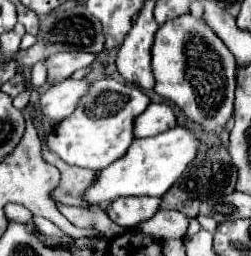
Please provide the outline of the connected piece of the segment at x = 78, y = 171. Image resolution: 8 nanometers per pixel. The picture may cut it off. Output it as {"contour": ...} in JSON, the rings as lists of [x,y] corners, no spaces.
{"contour":[[[44,146],[44,160],[54,164],[62,178],[60,178],[60,186],[56,190],[52,190],[52,198],[56,202],[62,202],[62,204],[72,204],[72,206],[92,206],[88,204],[82,194],[84,190],[88,190],[94,180],[96,180],[96,170],[88,170],[88,168],[78,168],[78,166],[70,166],[66,164],[64,160],[60,160],[54,152],[50,152],[46,146]]]}

